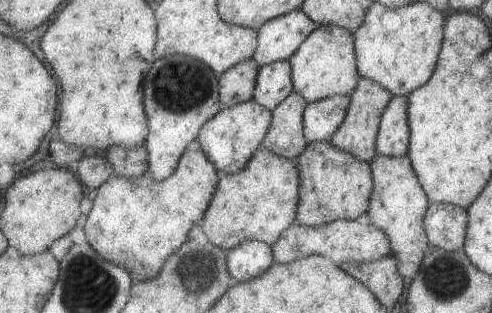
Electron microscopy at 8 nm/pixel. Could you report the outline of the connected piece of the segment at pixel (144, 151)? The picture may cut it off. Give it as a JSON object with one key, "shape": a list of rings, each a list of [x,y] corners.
{"shape":[[[116,145],[110,147],[105,155],[120,176],[142,176],[149,170],[149,150],[146,145],[134,148]]]}

